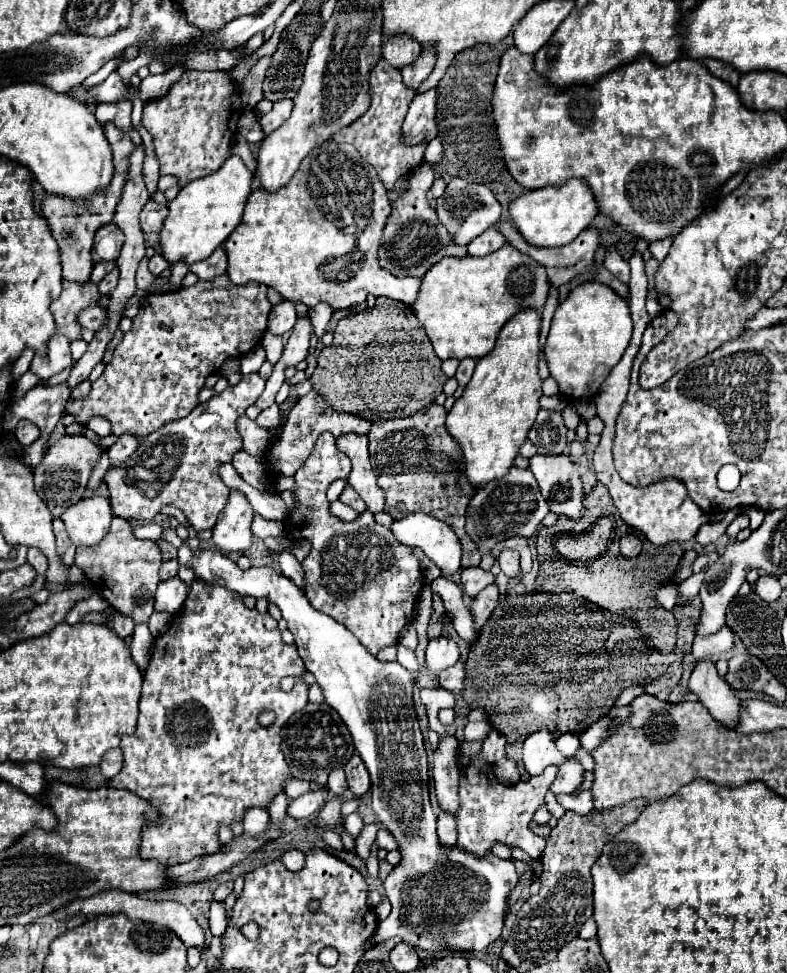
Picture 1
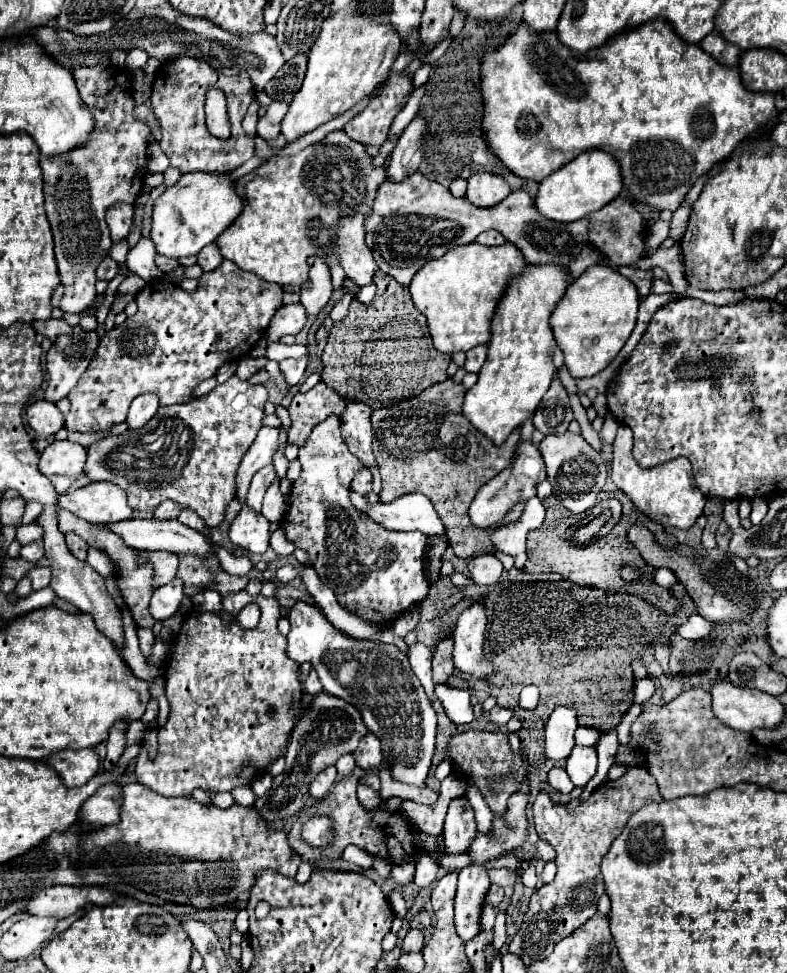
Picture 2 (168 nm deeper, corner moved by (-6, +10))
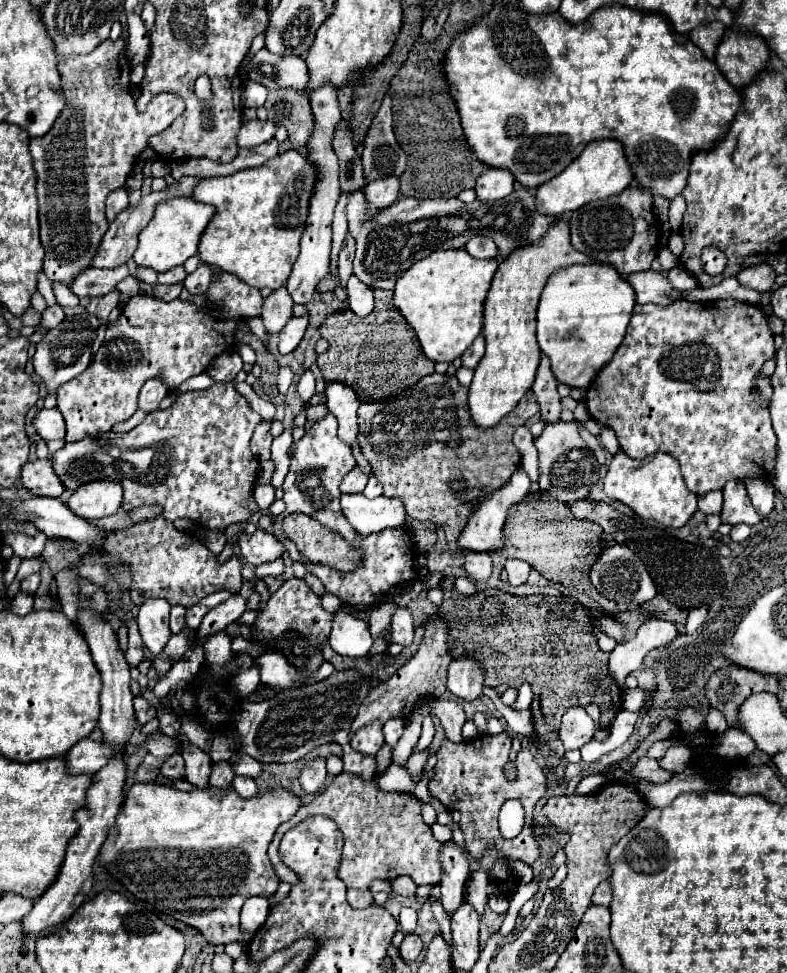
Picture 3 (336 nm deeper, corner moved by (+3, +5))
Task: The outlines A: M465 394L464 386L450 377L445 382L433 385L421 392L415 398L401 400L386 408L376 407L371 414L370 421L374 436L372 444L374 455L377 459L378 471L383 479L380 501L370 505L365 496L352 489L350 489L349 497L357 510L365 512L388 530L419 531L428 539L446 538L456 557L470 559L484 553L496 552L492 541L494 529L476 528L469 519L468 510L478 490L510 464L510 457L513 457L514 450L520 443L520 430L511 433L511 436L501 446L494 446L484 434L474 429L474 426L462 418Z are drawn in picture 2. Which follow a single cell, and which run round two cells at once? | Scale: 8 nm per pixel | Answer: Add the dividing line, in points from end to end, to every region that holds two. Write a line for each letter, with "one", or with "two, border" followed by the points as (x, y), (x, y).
A: two, border (380, 501), (391, 501), (404, 493), (422, 493), (444, 524), (446, 537)

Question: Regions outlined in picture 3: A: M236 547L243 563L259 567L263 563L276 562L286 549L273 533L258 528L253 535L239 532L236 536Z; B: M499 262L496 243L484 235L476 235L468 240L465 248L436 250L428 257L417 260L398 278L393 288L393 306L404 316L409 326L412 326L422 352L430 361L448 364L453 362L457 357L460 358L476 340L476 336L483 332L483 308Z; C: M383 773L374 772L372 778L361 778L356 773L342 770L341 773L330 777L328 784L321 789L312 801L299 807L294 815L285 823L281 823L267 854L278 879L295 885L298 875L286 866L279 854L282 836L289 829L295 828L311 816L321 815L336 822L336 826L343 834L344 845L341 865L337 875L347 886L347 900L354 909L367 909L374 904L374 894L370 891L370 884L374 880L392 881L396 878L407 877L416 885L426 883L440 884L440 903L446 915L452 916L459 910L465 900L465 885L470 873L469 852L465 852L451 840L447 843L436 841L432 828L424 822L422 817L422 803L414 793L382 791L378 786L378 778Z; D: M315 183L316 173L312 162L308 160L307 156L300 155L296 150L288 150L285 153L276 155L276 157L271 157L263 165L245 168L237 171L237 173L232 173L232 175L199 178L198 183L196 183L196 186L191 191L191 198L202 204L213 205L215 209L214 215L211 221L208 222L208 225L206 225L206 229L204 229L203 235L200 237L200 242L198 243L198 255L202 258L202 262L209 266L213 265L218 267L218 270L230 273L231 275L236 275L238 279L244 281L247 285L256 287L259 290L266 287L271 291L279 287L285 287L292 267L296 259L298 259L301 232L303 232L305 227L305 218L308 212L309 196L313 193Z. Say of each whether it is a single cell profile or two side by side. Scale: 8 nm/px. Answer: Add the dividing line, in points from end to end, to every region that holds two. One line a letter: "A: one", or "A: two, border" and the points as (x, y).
A: one
B: two, border (465, 248), (474, 258), (486, 259), (496, 257), (499, 259)
C: two, border (443, 843), (440, 850), (441, 875), (439, 882)
D: one

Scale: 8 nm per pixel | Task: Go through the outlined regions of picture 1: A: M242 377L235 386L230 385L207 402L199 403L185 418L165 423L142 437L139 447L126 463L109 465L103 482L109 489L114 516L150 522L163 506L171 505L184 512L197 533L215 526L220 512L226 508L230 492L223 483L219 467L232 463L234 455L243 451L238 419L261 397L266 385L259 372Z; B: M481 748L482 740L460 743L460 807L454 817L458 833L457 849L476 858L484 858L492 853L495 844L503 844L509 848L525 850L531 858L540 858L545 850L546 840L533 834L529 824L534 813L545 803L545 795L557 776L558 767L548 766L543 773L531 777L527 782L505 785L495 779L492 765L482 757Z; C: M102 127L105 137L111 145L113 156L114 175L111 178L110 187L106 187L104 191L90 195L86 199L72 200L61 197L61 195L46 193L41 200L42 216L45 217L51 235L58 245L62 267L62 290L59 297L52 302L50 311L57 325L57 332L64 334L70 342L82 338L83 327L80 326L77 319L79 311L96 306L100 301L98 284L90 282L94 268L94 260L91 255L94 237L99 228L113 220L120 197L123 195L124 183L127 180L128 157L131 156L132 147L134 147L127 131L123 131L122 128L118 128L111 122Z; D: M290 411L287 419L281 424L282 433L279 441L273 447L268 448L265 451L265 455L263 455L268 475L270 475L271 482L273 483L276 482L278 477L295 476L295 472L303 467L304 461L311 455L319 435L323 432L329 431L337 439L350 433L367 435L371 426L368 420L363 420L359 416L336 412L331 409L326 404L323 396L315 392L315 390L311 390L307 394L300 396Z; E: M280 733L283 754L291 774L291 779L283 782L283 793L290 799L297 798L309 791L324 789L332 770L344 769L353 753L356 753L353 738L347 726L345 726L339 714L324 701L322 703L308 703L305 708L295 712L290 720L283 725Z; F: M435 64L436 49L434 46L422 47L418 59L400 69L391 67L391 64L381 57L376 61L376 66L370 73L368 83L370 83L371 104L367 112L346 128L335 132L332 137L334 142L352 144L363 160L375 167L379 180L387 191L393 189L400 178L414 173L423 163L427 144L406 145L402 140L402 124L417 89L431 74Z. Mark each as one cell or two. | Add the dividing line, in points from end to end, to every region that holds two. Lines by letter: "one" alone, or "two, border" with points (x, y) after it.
A: one
B: one
C: two, border (62, 279), (81, 284), (89, 281)
D: one
E: two, border (291, 777), (318, 783), (324, 787)
F: two, border (400, 69), (402, 81), (415, 91)

